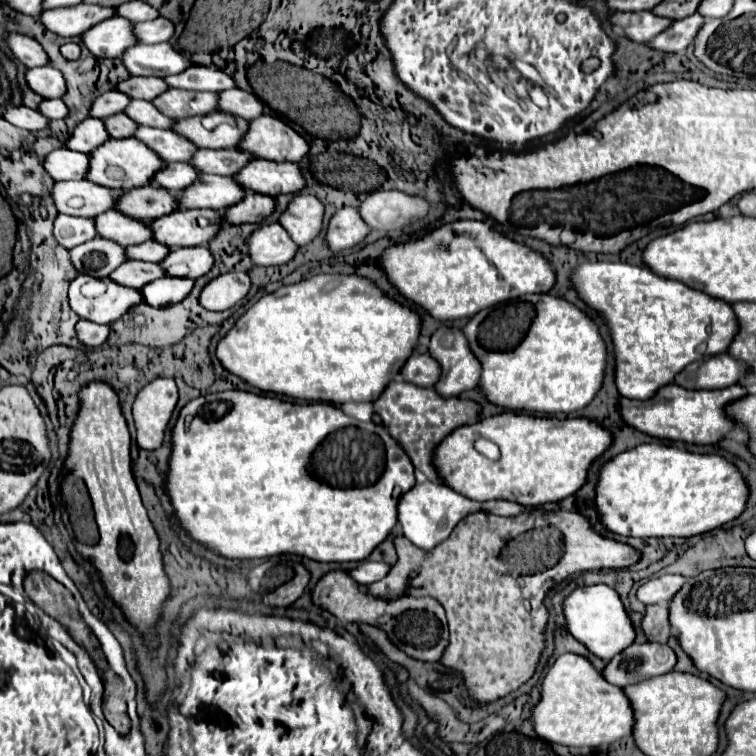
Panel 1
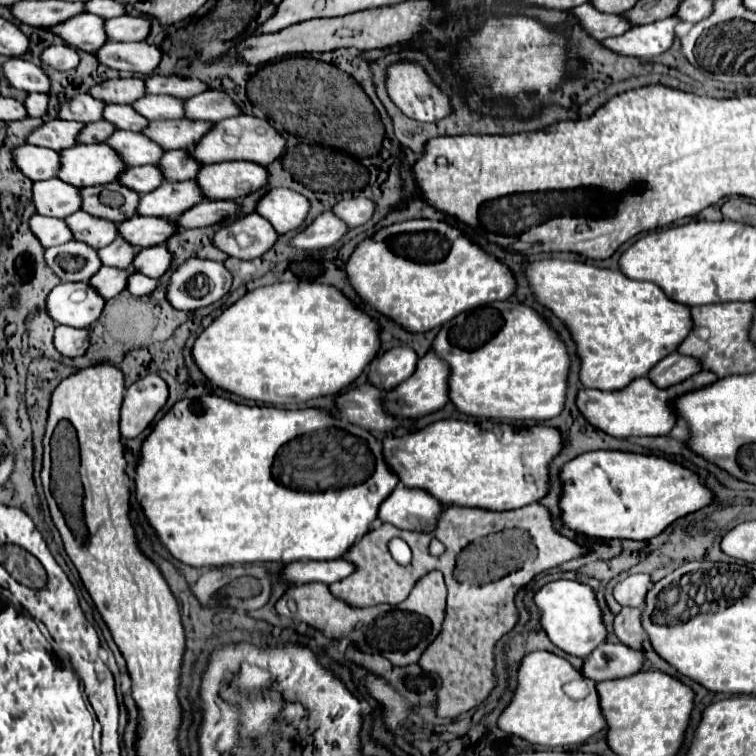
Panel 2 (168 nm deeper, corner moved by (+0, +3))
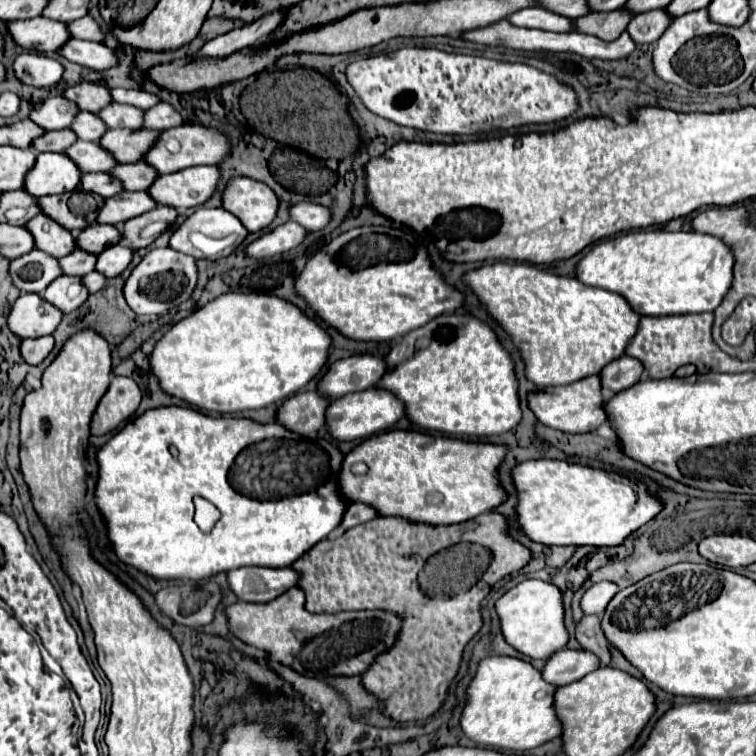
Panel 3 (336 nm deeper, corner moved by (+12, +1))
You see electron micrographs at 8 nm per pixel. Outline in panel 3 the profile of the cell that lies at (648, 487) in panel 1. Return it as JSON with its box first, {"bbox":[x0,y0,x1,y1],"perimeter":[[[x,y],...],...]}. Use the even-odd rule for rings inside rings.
{"bbox":[512,461,662,545],"perimeter":[[[524,461],[512,469],[512,481],[518,493],[516,521],[522,533],[542,545],[620,545],[630,533],[640,529],[644,523],[654,519],[662,511],[662,503],[650,495],[648,487],[642,481],[628,479],[618,473],[608,473],[604,469],[592,469],[584,465],[574,465],[566,461]]]}

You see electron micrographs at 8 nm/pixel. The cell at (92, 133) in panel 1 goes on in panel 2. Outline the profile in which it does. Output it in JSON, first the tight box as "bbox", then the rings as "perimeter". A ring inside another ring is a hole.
{"bbox":[28,119,84,149],"perimeter":[[[52,119],[48,125],[42,125],[28,137],[28,143],[48,149],[70,149],[78,143],[78,135],[84,129],[84,123],[80,121],[64,121],[64,119]]]}

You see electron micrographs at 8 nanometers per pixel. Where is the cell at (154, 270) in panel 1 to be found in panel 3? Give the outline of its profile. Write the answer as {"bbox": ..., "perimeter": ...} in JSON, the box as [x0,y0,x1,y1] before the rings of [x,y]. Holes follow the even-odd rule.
{"bbox":[40,275,88,313],"perimeter":[[[60,275],[40,293],[40,297],[50,305],[54,305],[56,309],[60,309],[62,313],[72,313],[84,303],[84,299],[88,297],[88,291],[84,291],[80,277]]]}

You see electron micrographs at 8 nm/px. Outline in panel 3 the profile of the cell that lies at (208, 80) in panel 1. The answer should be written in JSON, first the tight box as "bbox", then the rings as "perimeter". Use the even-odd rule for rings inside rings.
{"bbox":[110,89,158,109],"perimeter":[[[112,89],[110,97],[112,97],[112,103],[134,105],[138,109],[148,109],[158,103],[156,95],[148,95],[148,91],[140,91],[140,89]]]}

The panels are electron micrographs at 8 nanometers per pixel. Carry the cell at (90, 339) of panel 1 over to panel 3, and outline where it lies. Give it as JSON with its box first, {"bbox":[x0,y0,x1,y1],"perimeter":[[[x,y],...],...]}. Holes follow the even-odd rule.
{"bbox":[20,337,54,365],"perimeter":[[[40,337],[40,339],[26,339],[20,343],[20,355],[28,365],[38,365],[44,361],[44,357],[52,351],[54,337]]]}

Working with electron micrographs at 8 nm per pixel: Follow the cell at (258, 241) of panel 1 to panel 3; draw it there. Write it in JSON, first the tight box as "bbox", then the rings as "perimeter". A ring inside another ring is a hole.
{"bbox":[168,207,248,259],"perimeter":[[[200,207],[182,225],[172,229],[168,247],[178,253],[190,255],[194,259],[220,259],[220,257],[230,255],[246,239],[246,235],[248,231],[244,231],[244,225],[238,223],[238,219],[230,215],[228,211],[224,211],[222,207],[218,209]]]}

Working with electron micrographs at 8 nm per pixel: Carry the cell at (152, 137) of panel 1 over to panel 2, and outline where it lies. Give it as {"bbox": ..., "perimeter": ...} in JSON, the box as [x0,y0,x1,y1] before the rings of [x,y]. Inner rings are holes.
{"bbox":[108,129,164,167],"perimeter":[[[118,129],[116,133],[112,133],[112,137],[108,137],[108,143],[120,149],[120,153],[124,153],[124,161],[128,161],[128,167],[156,165],[164,155],[164,149],[158,143],[136,131]]]}

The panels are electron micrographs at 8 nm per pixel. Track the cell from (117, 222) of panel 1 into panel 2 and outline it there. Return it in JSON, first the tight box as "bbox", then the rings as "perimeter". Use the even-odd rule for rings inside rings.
{"bbox":[66,211,120,249],"perimeter":[[[86,211],[72,213],[72,217],[66,217],[66,221],[68,225],[72,225],[72,233],[76,233],[74,239],[84,241],[94,249],[102,249],[104,245],[110,245],[116,237],[120,237],[118,225],[114,221],[94,217]]]}

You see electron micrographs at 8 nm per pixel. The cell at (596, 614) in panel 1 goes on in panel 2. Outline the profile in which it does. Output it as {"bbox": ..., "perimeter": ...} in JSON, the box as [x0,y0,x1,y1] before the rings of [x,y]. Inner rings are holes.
{"bbox":[534,581,608,657],"perimeter":[[[552,581],[536,593],[534,601],[542,611],[542,627],[562,651],[576,657],[588,657],[588,653],[606,641],[608,631],[602,619],[602,609],[590,585],[580,581]]]}

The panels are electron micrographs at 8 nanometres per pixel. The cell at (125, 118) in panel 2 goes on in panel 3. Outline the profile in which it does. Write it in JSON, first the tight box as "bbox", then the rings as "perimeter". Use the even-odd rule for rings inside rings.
{"bbox":[68,111,106,141],"perimeter":[[[80,111],[68,129],[72,129],[80,141],[96,141],[100,139],[100,135],[106,133],[104,121],[100,121],[94,113],[88,111]]]}

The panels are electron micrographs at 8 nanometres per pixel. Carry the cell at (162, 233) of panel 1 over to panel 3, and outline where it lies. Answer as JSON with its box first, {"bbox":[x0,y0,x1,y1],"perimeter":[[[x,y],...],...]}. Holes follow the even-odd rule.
{"bbox":[76,223,120,255],"perimeter":[[[92,223],[92,227],[86,227],[78,237],[76,237],[76,247],[98,255],[104,247],[118,243],[120,241],[120,231],[114,225],[100,225],[100,223]]]}

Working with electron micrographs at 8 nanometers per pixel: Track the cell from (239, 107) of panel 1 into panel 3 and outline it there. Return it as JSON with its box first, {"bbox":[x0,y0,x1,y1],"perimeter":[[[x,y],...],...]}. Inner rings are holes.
{"bbox":[144,103,184,131],"perimeter":[[[158,103],[156,107],[144,111],[146,129],[164,131],[164,129],[172,129],[176,125],[184,125],[184,119],[180,119],[180,115],[176,115],[176,111],[172,111],[172,107],[168,107],[168,103]]]}

